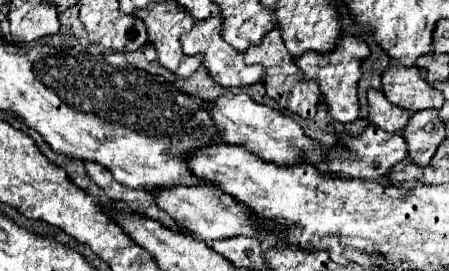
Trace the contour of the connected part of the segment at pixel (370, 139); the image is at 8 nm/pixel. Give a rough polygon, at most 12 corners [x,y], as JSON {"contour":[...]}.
{"contour":[[367,125],[337,137],[351,157],[331,157],[329,171],[381,179],[407,157],[401,133]]}

